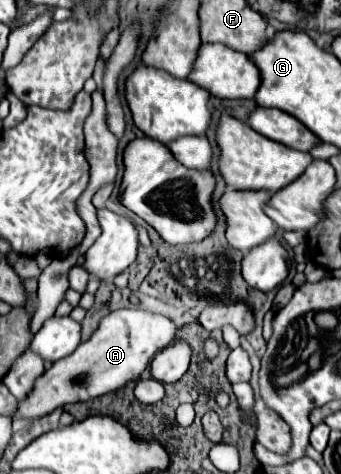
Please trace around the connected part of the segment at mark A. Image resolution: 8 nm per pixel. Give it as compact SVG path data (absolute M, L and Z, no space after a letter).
M122 308L104 316L100 320L100 326L86 342L82 342L68 358L54 362L50 370L46 370L38 378L34 392L24 402L20 402L16 416L38 418L64 404L86 402L124 388L128 382L140 378L144 368L150 366L152 358L160 350L176 342L178 328L180 326L176 326L168 316L146 312L140 308Z

